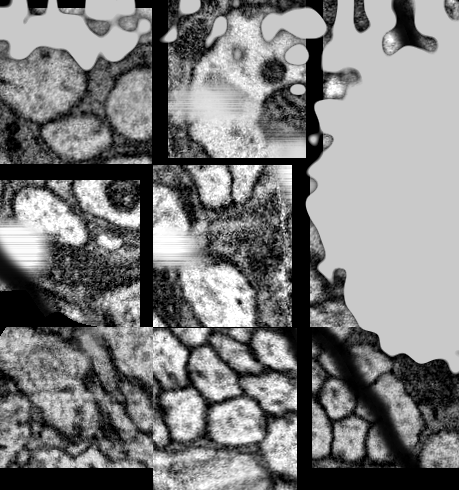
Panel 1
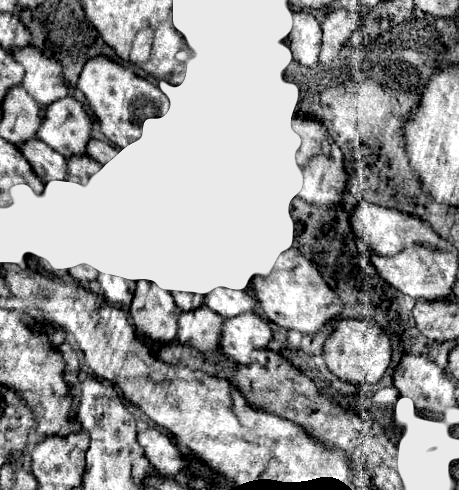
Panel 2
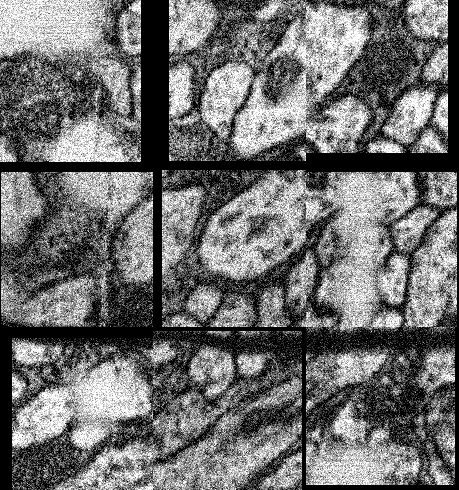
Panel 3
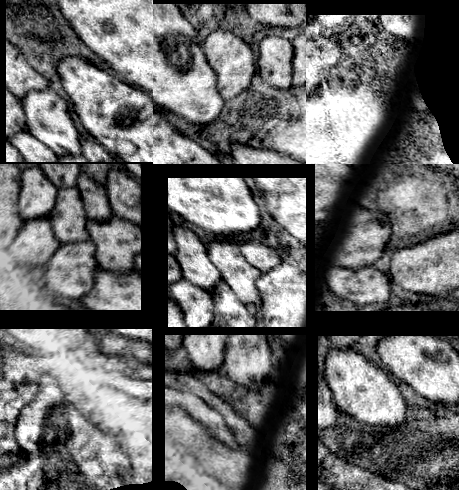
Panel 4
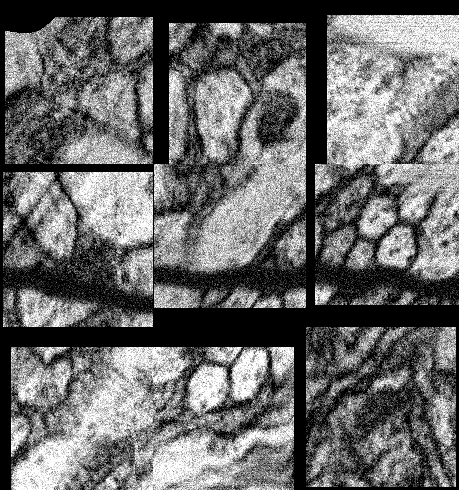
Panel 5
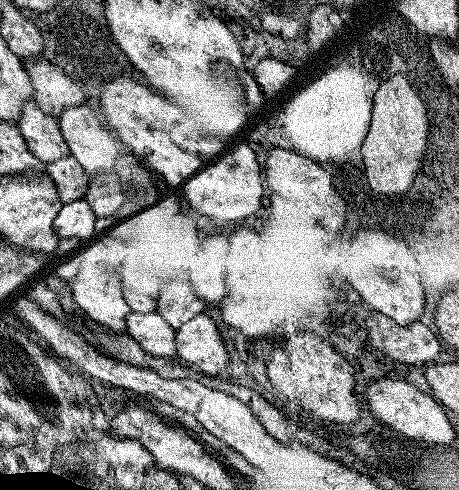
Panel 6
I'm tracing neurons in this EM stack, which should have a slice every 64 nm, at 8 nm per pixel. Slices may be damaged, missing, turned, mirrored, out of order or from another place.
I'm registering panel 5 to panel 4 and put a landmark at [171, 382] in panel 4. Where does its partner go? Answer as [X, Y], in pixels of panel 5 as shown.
[275, 417]

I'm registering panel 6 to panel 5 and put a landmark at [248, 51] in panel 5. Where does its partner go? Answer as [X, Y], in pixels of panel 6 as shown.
[253, 33]

